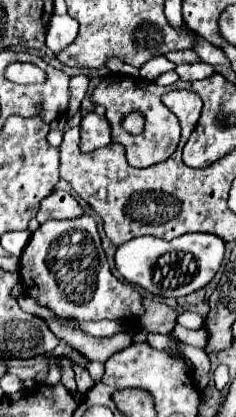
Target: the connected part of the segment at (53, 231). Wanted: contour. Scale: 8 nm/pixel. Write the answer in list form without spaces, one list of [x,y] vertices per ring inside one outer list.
[[[89,215],[39,225],[21,253],[19,275],[25,293],[59,317],[73,317],[77,321],[125,317],[129,323],[137,323],[143,315],[141,295],[129,283],[121,283],[111,273],[97,233],[97,223]]]

